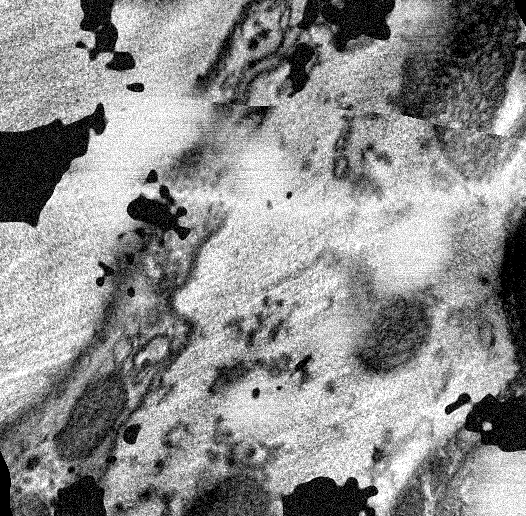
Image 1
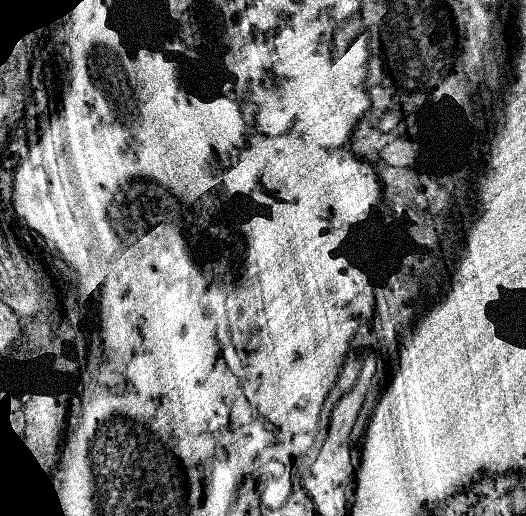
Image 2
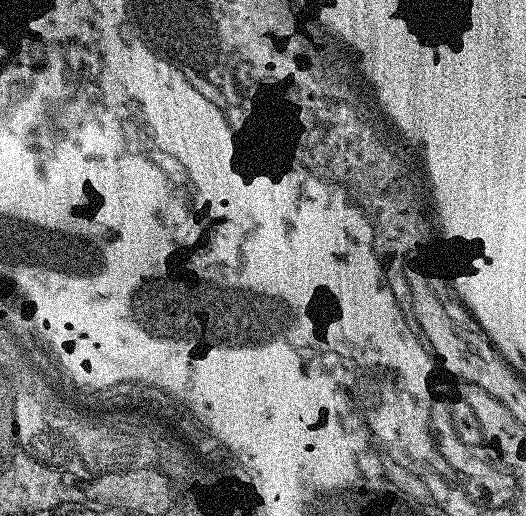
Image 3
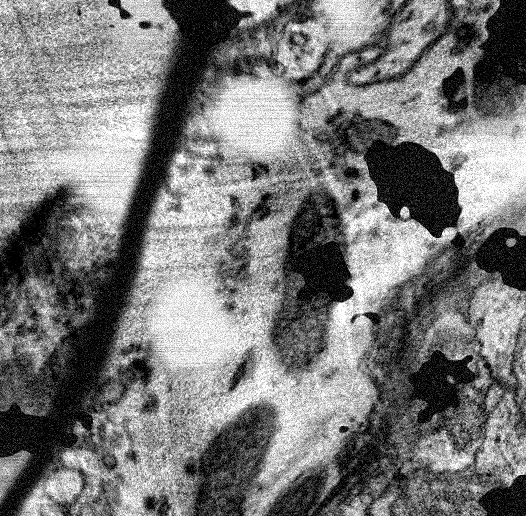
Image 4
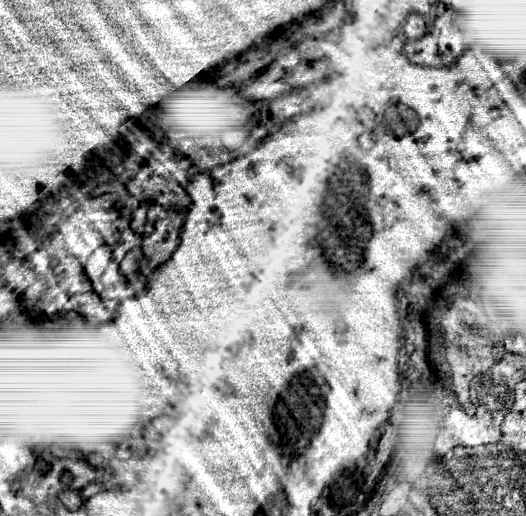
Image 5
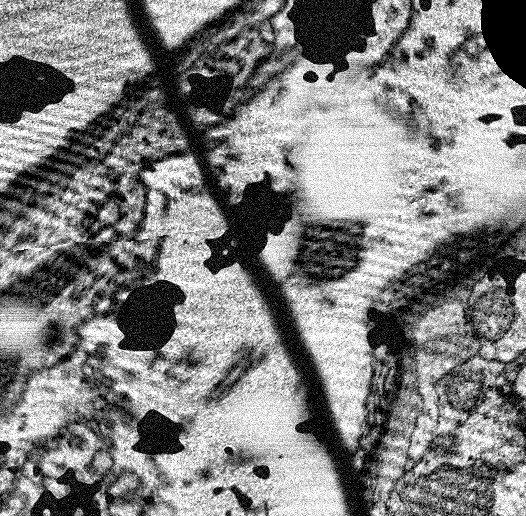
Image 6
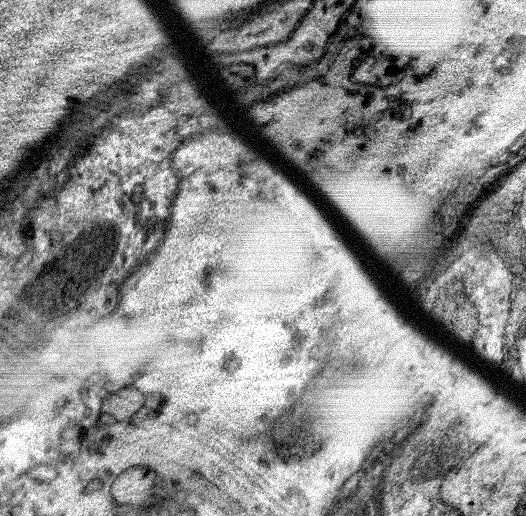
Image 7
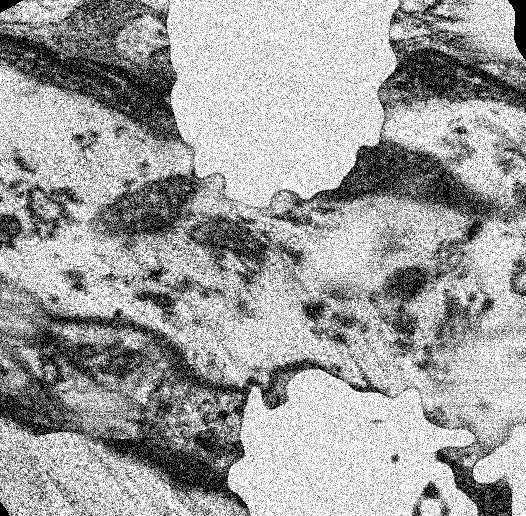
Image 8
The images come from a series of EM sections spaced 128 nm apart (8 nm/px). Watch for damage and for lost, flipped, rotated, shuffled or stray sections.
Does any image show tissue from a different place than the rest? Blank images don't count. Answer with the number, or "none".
none

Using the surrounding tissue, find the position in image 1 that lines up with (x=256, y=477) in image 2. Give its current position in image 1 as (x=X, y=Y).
(x=330, y=47)

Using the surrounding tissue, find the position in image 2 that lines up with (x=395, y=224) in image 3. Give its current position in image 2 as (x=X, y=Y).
(x=391, y=326)

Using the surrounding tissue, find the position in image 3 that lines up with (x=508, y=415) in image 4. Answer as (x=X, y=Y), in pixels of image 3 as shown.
(x=65, y=491)

